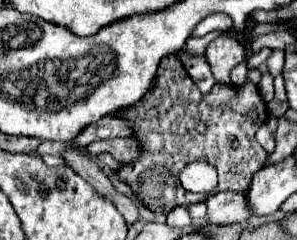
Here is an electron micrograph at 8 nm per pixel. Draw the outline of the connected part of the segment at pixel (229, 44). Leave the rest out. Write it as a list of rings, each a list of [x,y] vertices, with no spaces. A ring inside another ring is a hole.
[[[228,35],[216,37],[206,47],[206,59],[208,59],[218,83],[230,83],[230,77],[228,77],[230,69],[240,65],[240,61],[244,57],[246,57],[246,49],[242,47],[242,43]]]

